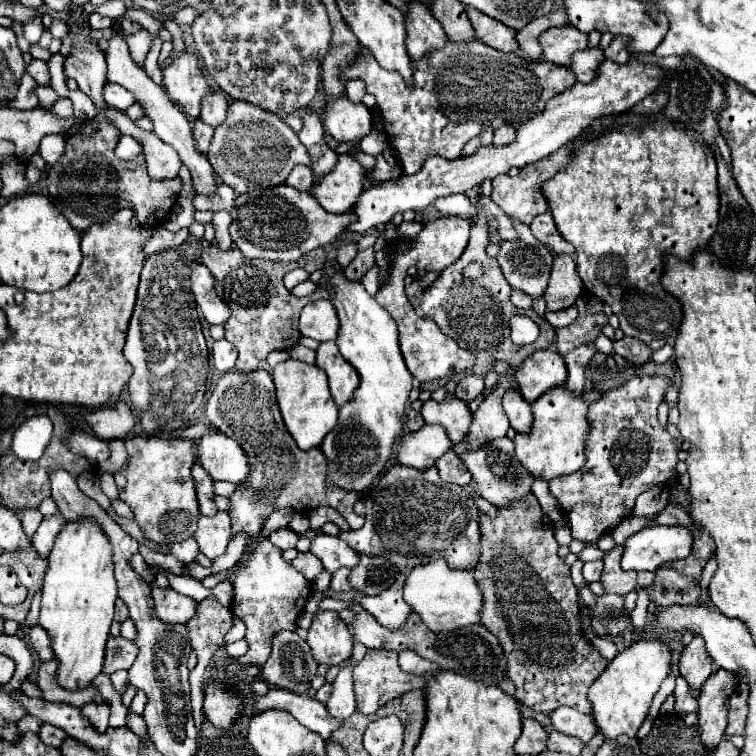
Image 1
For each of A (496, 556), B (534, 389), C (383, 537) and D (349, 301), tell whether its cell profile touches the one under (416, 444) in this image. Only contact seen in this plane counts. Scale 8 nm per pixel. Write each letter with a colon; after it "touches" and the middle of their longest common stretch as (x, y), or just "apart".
A: apart
B: apart
C: touches (415, 467)
D: touches (398, 442)

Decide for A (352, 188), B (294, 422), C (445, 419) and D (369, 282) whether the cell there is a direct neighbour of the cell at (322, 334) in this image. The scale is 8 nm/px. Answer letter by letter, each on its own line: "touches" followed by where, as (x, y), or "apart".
A: apart
B: apart
C: apart
D: apart

